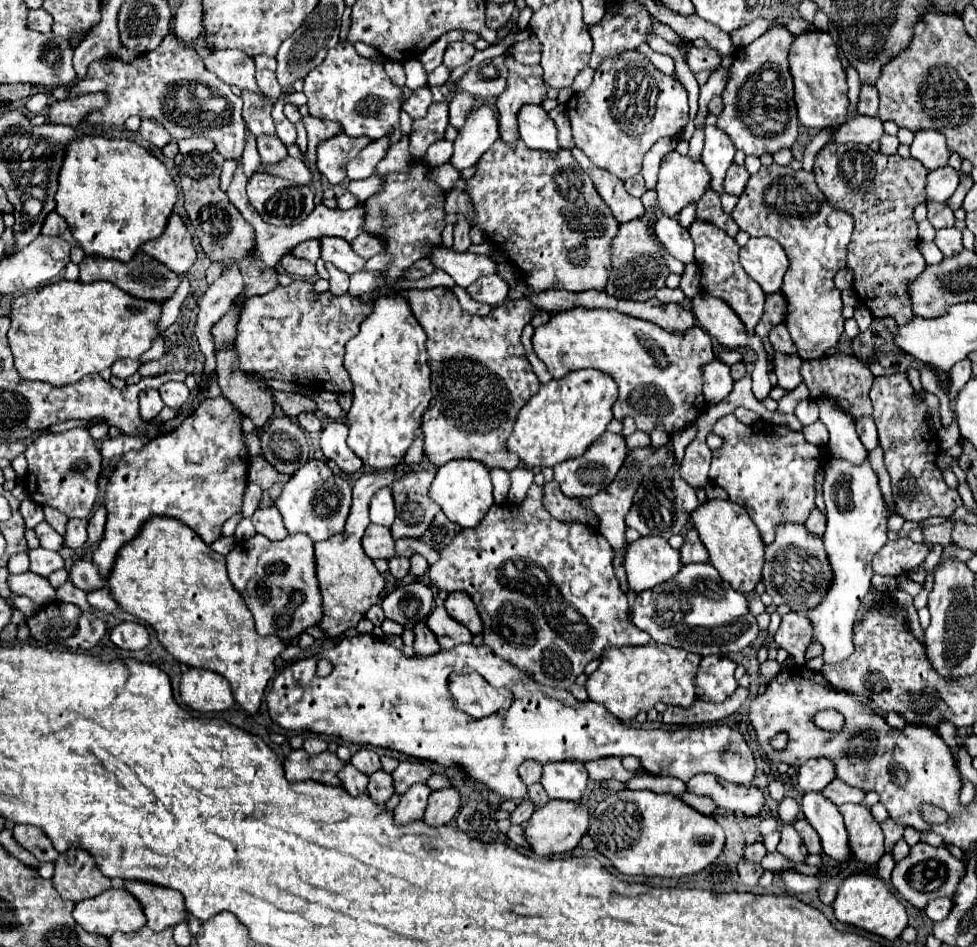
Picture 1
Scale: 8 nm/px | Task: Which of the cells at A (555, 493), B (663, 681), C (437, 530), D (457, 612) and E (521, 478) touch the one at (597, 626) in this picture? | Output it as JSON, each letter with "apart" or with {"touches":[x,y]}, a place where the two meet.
{"A":{"touches":[557,518]},"B":{"touches":[623,646]},"C":{"touches":[451,540]},"D":{"touches":[474,604]},"E":{"touches":[523,498]}}

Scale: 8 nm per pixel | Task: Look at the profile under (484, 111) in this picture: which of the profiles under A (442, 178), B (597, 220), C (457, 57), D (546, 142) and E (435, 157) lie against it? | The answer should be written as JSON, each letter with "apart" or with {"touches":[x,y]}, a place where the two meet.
{"A":{"touches":[454,167]},"B":{"touches":[486,151]},"C":"apart","D":"apart","E":{"touches":[453,151]}}

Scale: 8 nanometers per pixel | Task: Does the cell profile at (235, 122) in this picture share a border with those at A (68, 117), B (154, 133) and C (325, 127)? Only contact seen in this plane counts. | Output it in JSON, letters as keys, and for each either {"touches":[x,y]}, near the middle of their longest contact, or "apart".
{"A":{"touches":[87,95]},"B":{"touches":[160,124]},"C":"apart"}

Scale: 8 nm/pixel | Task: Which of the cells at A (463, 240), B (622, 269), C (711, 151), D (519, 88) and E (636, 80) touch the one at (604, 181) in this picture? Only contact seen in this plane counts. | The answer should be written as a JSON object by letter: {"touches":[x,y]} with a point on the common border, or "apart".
{"A":"apart","B":{"touches":[637,219]},"C":"apart","D":"apart","E":{"touches":[598,166]}}

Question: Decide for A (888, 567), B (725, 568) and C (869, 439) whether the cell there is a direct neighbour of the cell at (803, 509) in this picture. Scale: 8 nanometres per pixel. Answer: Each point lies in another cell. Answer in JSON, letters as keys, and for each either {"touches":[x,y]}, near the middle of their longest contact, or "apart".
{"A":"apart","B":{"touches":[750,518]},"C":"apart"}

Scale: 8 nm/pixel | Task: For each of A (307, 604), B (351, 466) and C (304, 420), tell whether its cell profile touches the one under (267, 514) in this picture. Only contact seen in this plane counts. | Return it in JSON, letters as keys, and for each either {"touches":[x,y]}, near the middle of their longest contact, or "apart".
{"A":{"touches":[270,539]},"B":"apart","C":"apart"}

